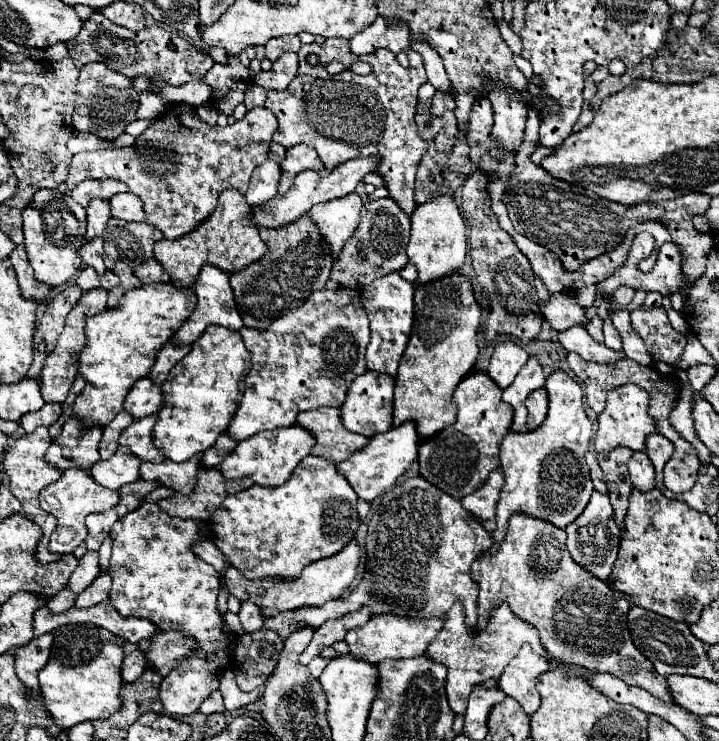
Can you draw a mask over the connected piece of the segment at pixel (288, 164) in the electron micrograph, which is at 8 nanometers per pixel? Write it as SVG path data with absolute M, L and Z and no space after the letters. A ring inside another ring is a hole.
M298 143L294 147L286 149L286 159L284 163L280 163L282 169L282 177L280 177L280 187L278 191L286 191L292 185L292 179L296 173L304 171L304 169L320 169L324 167L316 155L316 151L306 145L306 143Z

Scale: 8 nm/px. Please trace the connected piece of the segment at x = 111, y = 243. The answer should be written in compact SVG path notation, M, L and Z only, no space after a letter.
M110 219L104 231L104 263L110 271L116 261L124 261L132 269L152 257L154 243L164 235L148 223L124 223Z

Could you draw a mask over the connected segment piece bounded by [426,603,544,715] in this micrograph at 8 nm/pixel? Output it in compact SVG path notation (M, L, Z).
M454 603L454 607L446 615L442 631L428 645L426 657L432 661L438 661L440 665L446 665L448 669L446 697L448 697L448 705L456 715L464 715L468 695L478 683L484 683L486 679L492 679L492 677L498 679L502 675L504 667L520 651L522 643L530 643L538 655L544 655L544 647L540 647L540 637L536 635L536 629L532 625L526 625L522 619L516 619L516 615L508 611L508 607L496 607L496 611L492 611L492 619L486 631L476 629L476 633L468 633L462 605Z

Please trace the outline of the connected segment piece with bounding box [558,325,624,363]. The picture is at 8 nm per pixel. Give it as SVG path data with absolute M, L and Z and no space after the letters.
M572 327L566 331L558 333L558 341L566 351L574 351L578 353L582 359L586 361L616 361L616 359L624 359L624 351L610 351L608 347L596 343L588 331L584 327Z

